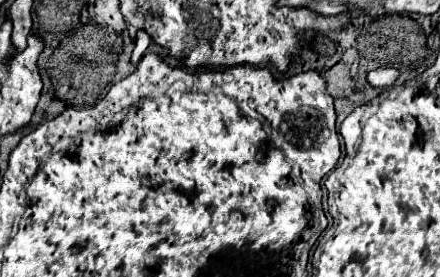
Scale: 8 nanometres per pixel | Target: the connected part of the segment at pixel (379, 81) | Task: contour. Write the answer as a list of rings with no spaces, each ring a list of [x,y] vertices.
[[[376,68],[376,70],[368,72],[366,82],[372,88],[384,88],[384,86],[392,86],[396,78],[398,78],[398,70],[394,70],[394,68]]]

